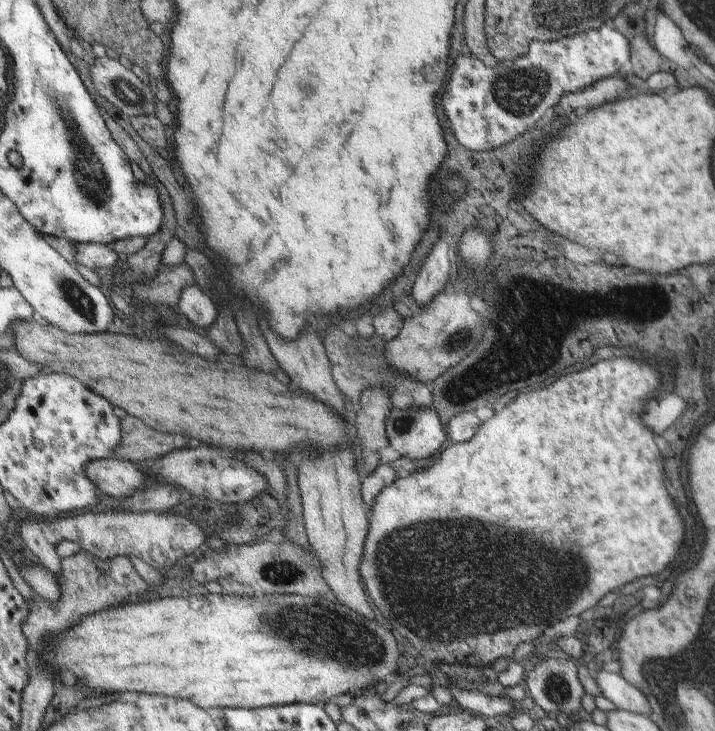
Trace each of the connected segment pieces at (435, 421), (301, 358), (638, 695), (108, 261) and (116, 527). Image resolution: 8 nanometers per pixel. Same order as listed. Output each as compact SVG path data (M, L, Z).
M392 408L386 421L387 437L390 446L406 458L412 460L435 458L438 450L442 450L442 444L446 440L447 424L443 420L443 414L438 408Z
M260 322L260 328L264 332L264 338L270 346L270 350L274 352L278 364L282 366L282 370L290 376L292 384L300 390L306 390L308 394L316 396L316 400L324 400L324 404L328 404L328 408L336 408L336 412L340 412L340 416L344 416L346 420L346 412L344 412L344 400L342 400L342 394L338 390L338 386L334 384L332 380L332 374L330 374L330 362L328 362L328 356L326 356L326 350L324 346L320 344L320 340L314 336L314 332L310 330L308 334L304 334L300 340L296 342L284 342L280 340L270 328L266 322Z
M608 670L594 672L596 684L604 698L608 698L618 710L626 710L636 714L648 714L650 706L644 694L628 684L628 680L622 678L622 673L614 674Z
M76 242L76 257L77 263L82 266L88 266L92 270L116 269L121 263L118 254L120 252L112 250L108 244L98 242Z
M110 510L107 512L90 512L79 516L66 516L58 520L28 520L19 526L19 533L26 545L38 557L45 568L59 576L63 571L62 560L56 550L66 540L77 542L82 550L98 556L104 562L114 556L137 556L156 569L166 572L181 558L190 560L194 550L206 546L206 530L184 514L152 514L152 512L126 512Z

